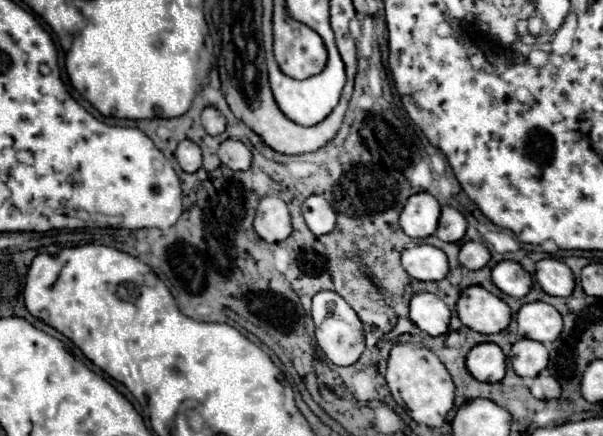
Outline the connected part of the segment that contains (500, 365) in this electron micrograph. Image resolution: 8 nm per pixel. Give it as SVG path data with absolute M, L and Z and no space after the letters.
M476 344L466 358L470 374L480 382L500 382L506 372L506 358L496 344Z

